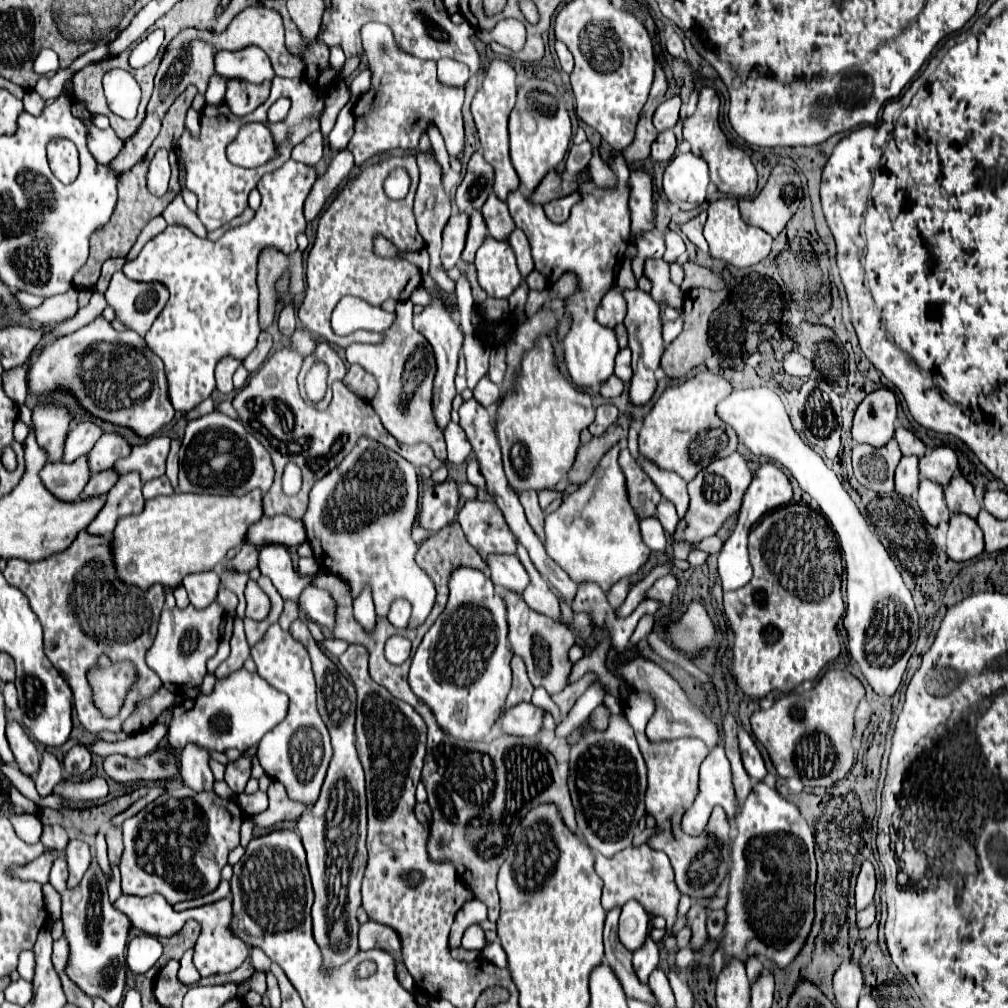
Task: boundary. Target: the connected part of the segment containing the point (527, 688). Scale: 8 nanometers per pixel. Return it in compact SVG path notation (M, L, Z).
M514 656L512 658L512 690L508 694L506 708L512 708L514 704L520 704L520 702L530 702L532 690L534 688L526 676L526 668L524 668L522 658Z

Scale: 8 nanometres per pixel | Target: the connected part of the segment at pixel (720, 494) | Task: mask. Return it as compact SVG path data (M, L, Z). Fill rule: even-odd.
M734 452L728 458L716 460L708 468L700 470L696 474L696 478L688 482L690 508L688 508L688 512L684 516L682 538L678 538L678 526L676 526L676 532L672 534L672 542L686 542L686 544L696 546L704 538L714 536L732 514L740 512L742 496L744 496L746 488L750 486L750 480L752 480L752 472L748 468L746 458L740 452Z

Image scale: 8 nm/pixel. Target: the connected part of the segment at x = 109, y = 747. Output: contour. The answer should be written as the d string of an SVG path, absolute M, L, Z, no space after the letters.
M152 724L144 732L138 732L136 736L122 740L122 742L102 742L100 740L92 746L92 752L96 752L98 756L122 754L122 756L128 756L128 758L142 758L142 756L154 752L156 746L162 742L164 728L166 726L162 726L162 724Z

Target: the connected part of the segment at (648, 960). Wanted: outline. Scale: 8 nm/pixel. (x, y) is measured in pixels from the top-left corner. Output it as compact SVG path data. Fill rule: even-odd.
M648 924L648 936L644 940L644 944L634 950L634 970L636 970L636 976L642 980L642 982L648 982L648 976L654 968L658 968L658 960L660 960L660 948L658 944L650 938L650 932L652 932L652 924Z

